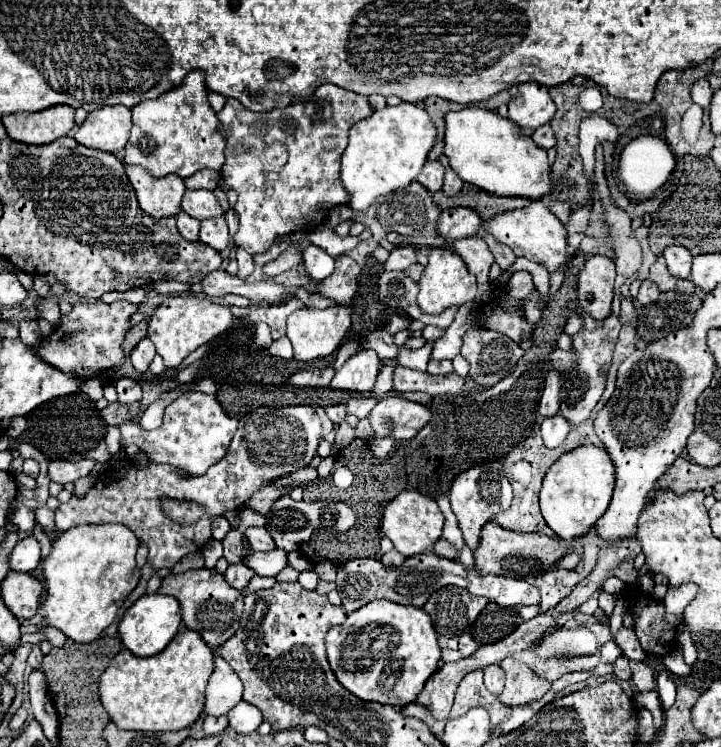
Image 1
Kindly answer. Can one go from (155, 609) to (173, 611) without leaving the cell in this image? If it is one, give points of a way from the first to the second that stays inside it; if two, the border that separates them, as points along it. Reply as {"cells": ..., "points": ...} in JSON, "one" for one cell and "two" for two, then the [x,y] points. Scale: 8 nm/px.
{"cells":"one","points":[[164,609]]}

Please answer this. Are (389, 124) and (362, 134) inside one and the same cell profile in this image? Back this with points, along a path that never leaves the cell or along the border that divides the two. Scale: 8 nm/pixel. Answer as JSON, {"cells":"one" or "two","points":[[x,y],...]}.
{"cells":"one","points":[[364,135]]}

